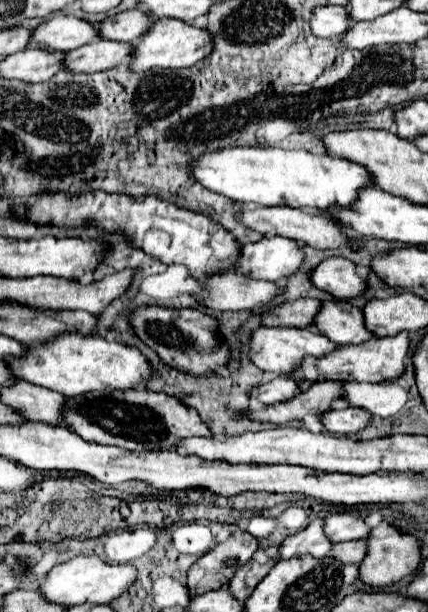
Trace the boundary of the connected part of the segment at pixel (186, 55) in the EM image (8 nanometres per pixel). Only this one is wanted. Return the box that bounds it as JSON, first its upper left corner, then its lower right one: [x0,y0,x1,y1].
[129,19,213,71]

